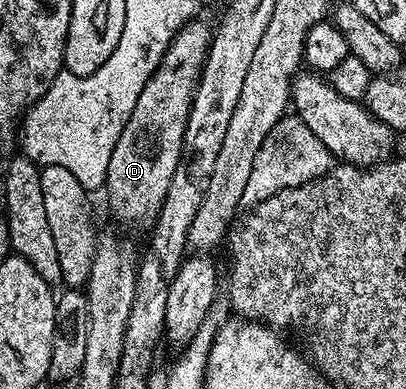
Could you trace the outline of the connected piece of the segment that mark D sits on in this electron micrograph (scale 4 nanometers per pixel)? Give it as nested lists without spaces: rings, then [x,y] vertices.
[[[201,19],[190,20],[175,34],[159,66],[151,74],[147,86],[143,86],[139,102],[135,102],[135,110],[131,110],[131,118],[127,118],[123,134],[119,134],[119,142],[115,142],[115,150],[111,150],[111,162],[107,162],[104,191],[109,192],[110,210],[125,224],[152,225],[157,219],[157,213],[161,211],[163,198],[167,198],[167,186],[171,186],[175,178],[175,170],[181,157],[181,143],[185,140],[187,118],[193,105],[193,92],[197,89],[197,81],[201,79],[205,56],[209,53],[209,44],[213,40],[211,24]]]

